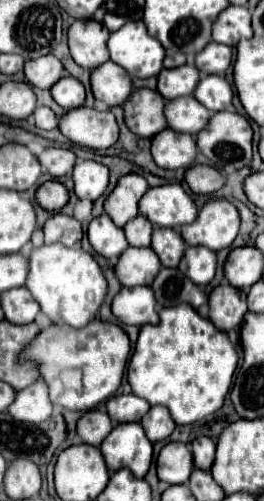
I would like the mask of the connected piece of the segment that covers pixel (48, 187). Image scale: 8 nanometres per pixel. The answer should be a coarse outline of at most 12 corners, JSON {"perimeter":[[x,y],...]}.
{"perimeter":[[59,181],[37,189],[37,203],[59,213],[69,201],[69,191]]}

